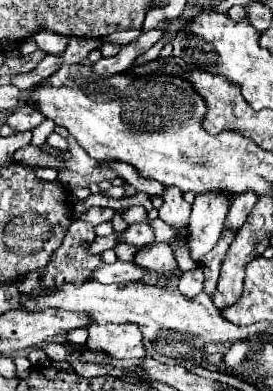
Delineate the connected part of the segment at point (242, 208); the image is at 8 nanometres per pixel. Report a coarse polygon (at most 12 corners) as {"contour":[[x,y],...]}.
{"contour":[[255,194],[233,200],[223,230],[237,232],[257,202]]}

